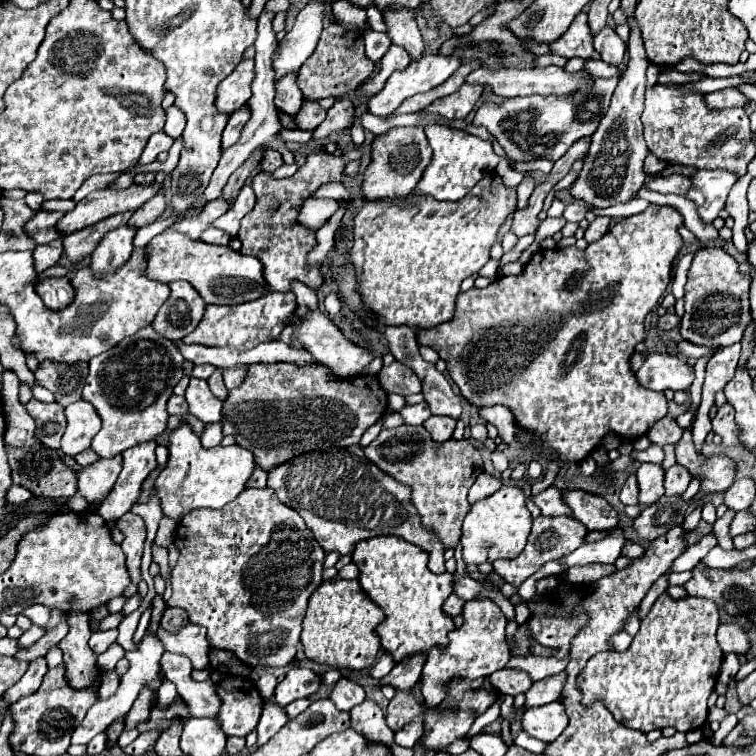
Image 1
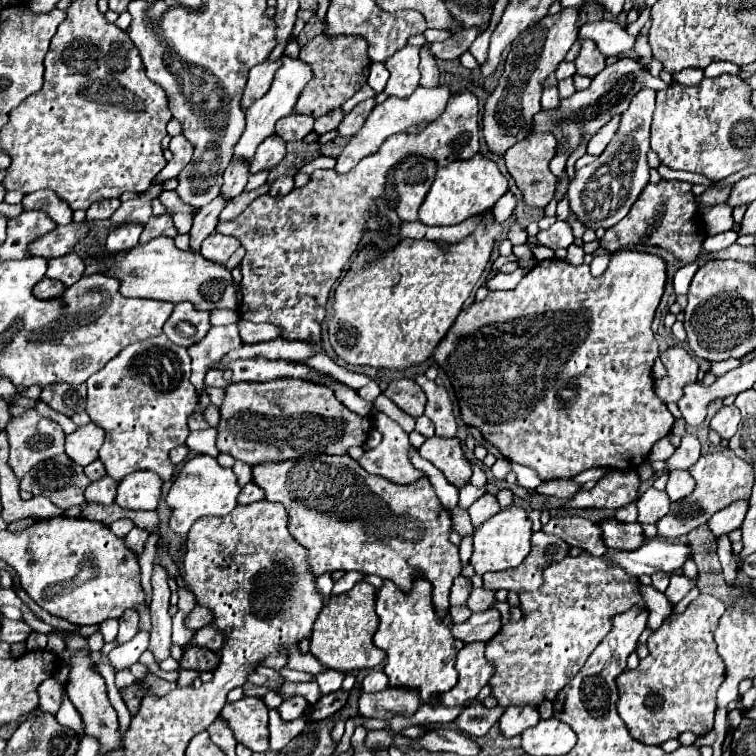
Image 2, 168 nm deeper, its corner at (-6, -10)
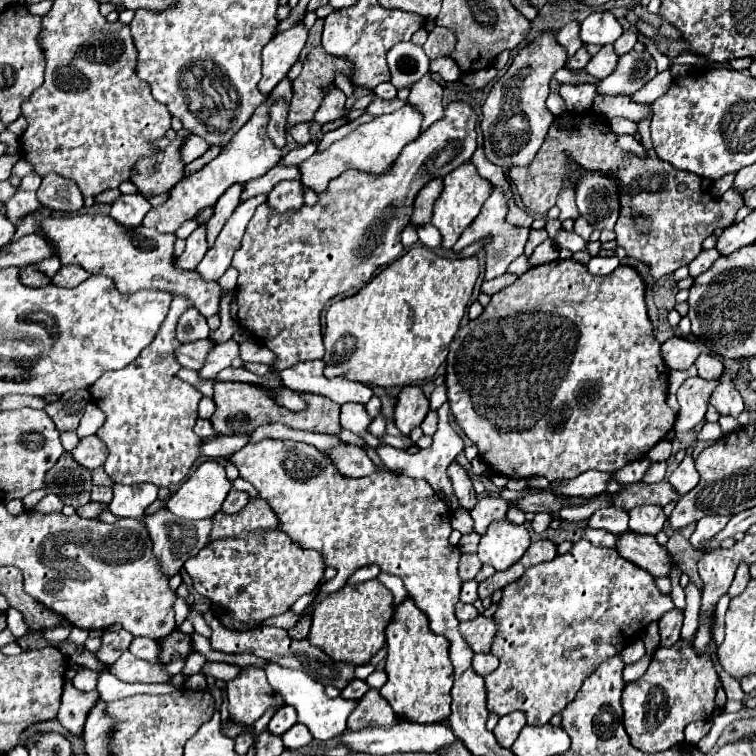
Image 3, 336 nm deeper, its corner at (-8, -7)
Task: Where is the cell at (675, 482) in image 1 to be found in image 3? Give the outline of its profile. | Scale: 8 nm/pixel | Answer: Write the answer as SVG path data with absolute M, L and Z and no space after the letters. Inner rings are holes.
M685 456L680 462L680 466L668 478L668 482L676 488L678 494L690 492L698 484L698 480L700 480L700 476L698 476L698 472L694 468L694 459L691 456Z

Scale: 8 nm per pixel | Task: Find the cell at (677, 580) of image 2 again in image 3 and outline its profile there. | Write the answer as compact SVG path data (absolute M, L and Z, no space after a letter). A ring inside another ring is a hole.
M578 540L572 544L570 552L564 554L564 556L556 556L554 560L550 562L542 562L542 564L536 564L532 568L528 568L520 580L508 584L504 590L502 590L502 600L498 602L498 610L494 612L494 622L496 622L496 636L494 636L494 644L492 644L492 654L500 660L500 666L488 674L484 680L486 680L486 694L488 694L488 710L494 712L496 716L506 716L514 710L520 710L526 714L526 724L536 724L536 726L544 726L550 722L550 718L554 714L560 714L566 704L570 704L578 692L578 688L582 686L582 682L586 680L586 676L590 676L592 672L596 672L598 664L602 664L604 660L608 660L610 656L616 656L622 648L626 648L630 642L638 640L640 634L646 630L646 626L650 622L656 622L662 618L662 614L666 614L668 610L674 610L674 602L670 596L664 596L660 594L660 590L656 588L656 582L650 578L648 572L644 572L642 568L634 566L632 562L624 560L616 550L610 550L610 548L598 548L598 546L592 546L588 540Z

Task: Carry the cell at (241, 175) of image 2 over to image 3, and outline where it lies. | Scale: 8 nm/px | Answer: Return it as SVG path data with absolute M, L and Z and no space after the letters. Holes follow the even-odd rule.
M242 184L230 186L224 192L224 196L220 196L218 204L214 206L214 216L206 224L206 240L208 240L208 244L214 244L214 240L218 238L218 232L222 230L222 226L226 224L226 220L232 216L234 208L238 206L238 202L240 202L240 190L242 190Z

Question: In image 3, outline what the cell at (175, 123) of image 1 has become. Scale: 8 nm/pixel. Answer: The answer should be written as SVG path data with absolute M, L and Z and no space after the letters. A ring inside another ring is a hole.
M190 136L190 138L186 138L184 140L184 146L182 146L184 150L182 150L182 160L188 164L188 162L192 162L192 160L196 160L196 158L200 158L208 148L210 148L210 144L204 140L204 138L200 138L200 136Z

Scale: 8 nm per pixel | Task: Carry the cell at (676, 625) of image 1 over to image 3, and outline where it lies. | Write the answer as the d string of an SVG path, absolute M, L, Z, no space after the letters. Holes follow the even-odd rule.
M678 640L678 644L664 648L660 646L656 650L656 654L652 656L652 660L646 670L646 674L628 684L624 688L622 694L622 708L624 708L624 728L630 736L630 742L634 748L642 750L642 752L660 752L660 750L668 750L680 742L684 742L682 734L684 728L694 722L694 720L706 720L714 714L714 696L716 696L716 686L720 686L720 678L714 670L714 662L710 660L708 652L704 656L700 656L692 642L686 640Z

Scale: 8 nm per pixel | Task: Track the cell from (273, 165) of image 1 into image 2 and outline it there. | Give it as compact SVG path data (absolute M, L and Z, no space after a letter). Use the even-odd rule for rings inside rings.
M280 175L272 185L270 185L270 195L286 195L294 189L294 179L290 175Z

